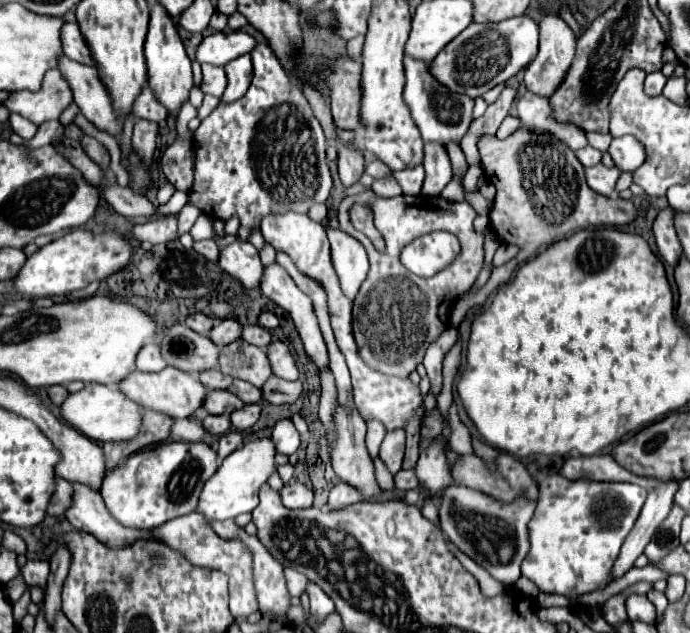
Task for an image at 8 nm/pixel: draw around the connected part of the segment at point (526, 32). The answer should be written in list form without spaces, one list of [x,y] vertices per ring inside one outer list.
[[[527,15],[505,19],[499,23],[473,23],[449,45],[445,45],[445,49],[441,49],[439,57],[429,63],[429,73],[433,73],[433,77],[441,81],[441,85],[449,87],[449,91],[463,93],[475,99],[525,69],[537,55],[537,45],[539,25]]]

